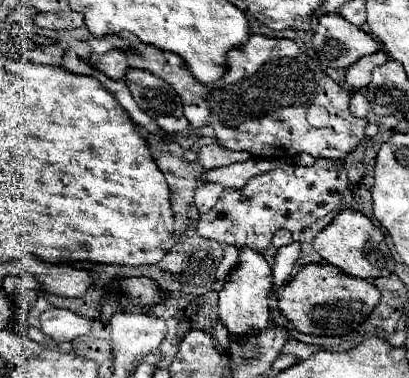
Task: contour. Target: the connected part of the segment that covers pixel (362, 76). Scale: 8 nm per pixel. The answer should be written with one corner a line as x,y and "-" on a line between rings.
383,50
371,54
371,56
363,56
363,58
357,60
351,68
347,68
345,82
347,82
351,88
365,88
365,86
371,82
371,72
373,72
373,68
375,68
375,66
381,66
385,60
387,60
387,54
385,54

